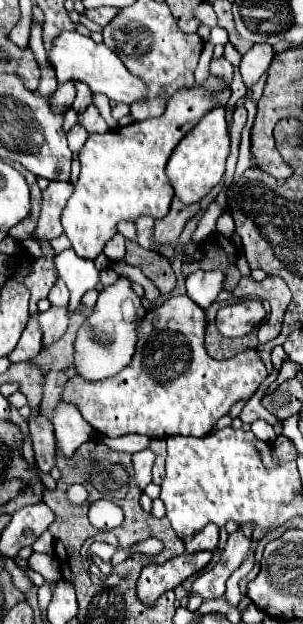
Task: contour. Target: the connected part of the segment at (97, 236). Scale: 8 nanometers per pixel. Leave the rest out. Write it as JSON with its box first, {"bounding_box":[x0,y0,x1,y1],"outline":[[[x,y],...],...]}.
{"bounding_box":[61,75,223,260],"outline":[[[210,75],[201,87],[177,91],[160,117],[133,122],[131,126],[107,134],[89,134],[79,152],[79,180],[75,182],[75,190],[61,216],[65,236],[77,256],[95,260],[103,252],[107,240],[117,234],[117,224],[121,220],[135,222],[141,216],[159,220],[169,212],[175,192],[165,174],[167,160],[179,140],[199,122],[199,116],[203,116],[207,108],[213,108],[211,94],[221,89],[223,82]]]}

